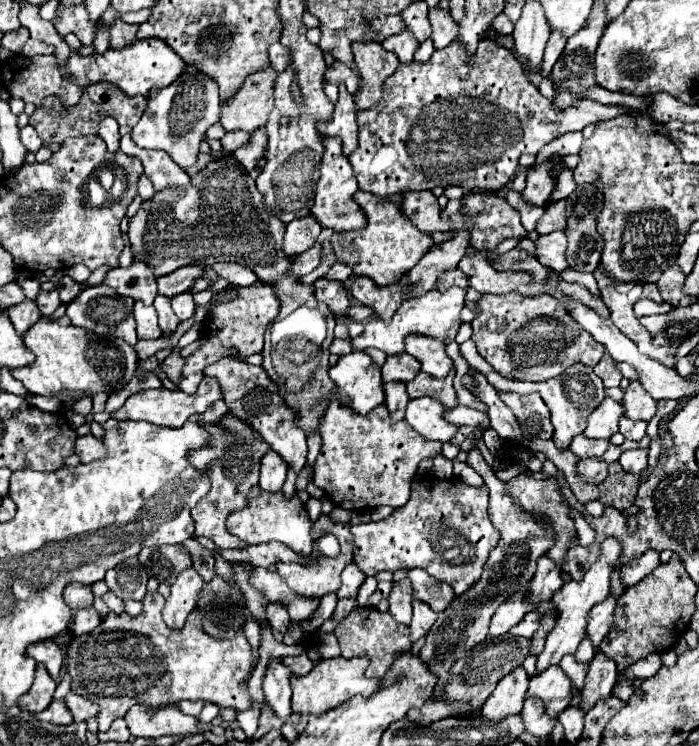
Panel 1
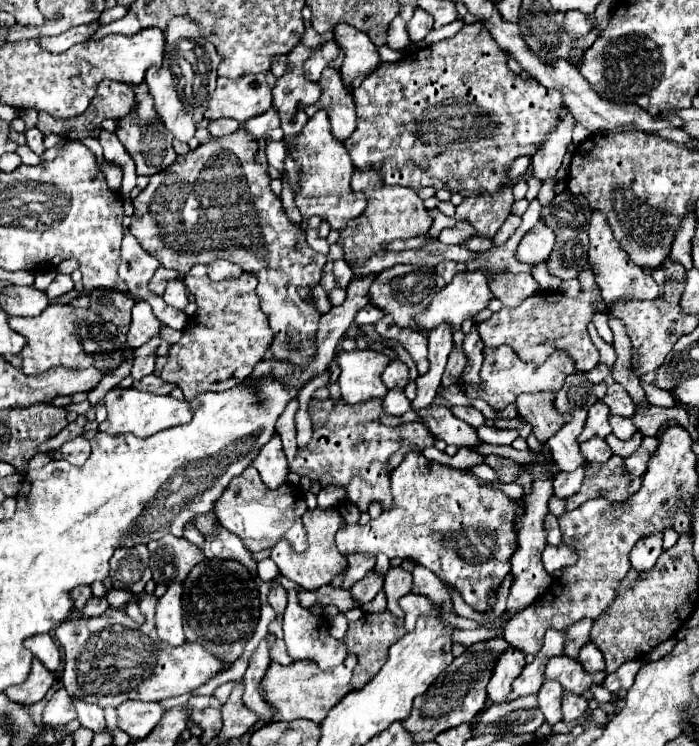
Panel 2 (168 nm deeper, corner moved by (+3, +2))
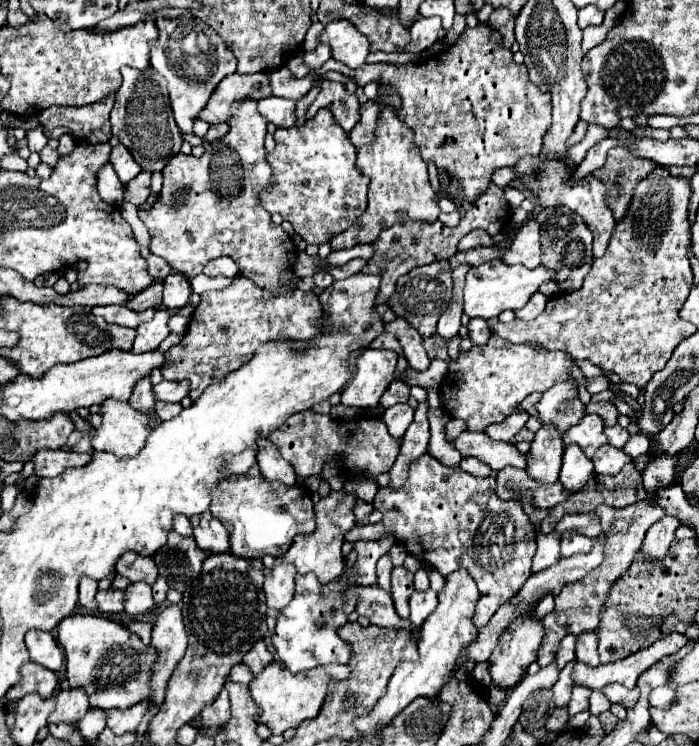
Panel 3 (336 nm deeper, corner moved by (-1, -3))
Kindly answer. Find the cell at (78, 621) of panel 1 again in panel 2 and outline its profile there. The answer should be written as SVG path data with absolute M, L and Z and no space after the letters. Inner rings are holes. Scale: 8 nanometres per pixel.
M92 596L92 598L86 602L86 606L84 606L84 610L82 610L82 616L84 616L84 618L100 616L100 614L104 614L108 608L110 608L110 604L106 602L106 598L96 598L96 596Z

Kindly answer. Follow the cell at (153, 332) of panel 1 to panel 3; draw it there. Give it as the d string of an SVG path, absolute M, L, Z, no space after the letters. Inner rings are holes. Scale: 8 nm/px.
M156 309L156 315L152 321L146 321L146 323L140 323L138 325L138 335L134 339L134 347L132 351L134 353L146 353L146 351L154 351L170 333L168 329L168 317L172 315L170 309Z

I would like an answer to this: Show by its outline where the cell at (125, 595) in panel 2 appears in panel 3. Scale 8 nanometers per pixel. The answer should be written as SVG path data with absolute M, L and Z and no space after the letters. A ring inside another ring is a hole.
M132 583L124 589L124 611L128 615L140 615L152 609L152 589L146 583Z

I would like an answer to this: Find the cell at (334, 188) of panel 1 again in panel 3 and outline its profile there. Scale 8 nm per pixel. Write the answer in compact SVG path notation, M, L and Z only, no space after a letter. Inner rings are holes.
M330 109L318 111L314 119L304 123L304 127L276 129L274 139L276 149L268 153L268 161L272 165L272 185L262 191L262 205L268 213L280 213L286 221L290 221L304 241L316 245L330 243L332 237L346 231L366 211L368 177L356 169L356 147L350 143L348 133L338 127Z

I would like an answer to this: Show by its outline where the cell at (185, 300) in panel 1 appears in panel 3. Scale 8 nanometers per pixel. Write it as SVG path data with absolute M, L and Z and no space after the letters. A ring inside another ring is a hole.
M170 275L170 279L164 279L164 307L166 309L172 309L172 311L178 311L182 309L190 295L192 295L192 289L190 289L190 281L186 275Z

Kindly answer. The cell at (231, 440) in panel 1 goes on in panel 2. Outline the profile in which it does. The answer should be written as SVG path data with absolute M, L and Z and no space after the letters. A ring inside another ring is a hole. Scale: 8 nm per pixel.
M206 514L206 516L198 516L198 518L194 520L194 524L196 524L196 528L198 528L198 530L200 530L202 534L214 534L214 530L218 530L214 514Z

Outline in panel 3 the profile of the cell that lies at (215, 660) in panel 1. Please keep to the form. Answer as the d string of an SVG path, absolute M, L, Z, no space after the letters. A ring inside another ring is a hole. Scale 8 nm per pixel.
M70 615L58 625L56 639L66 653L66 679L70 679L70 687L84 689L90 699L90 705L108 711L108 709L128 709L140 701L152 699L152 665L158 657L158 651L152 645L146 647L142 639L128 627L108 621L104 617Z

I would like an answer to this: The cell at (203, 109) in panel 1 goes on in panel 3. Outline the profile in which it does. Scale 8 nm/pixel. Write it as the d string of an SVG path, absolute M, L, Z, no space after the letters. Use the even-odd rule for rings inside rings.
M180 15L178 19L156 19L160 37L152 43L150 63L168 81L170 103L174 119L182 133L192 133L194 119L206 107L216 85L236 71L236 59L222 43L218 33L192 15Z

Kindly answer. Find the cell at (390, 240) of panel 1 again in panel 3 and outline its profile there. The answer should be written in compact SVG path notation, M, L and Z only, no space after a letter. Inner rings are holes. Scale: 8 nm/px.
M386 107L386 111L382 111L382 119L378 121L378 139L374 141L374 145L358 149L356 167L358 171L362 171L362 175L370 177L368 209L350 229L330 241L332 249L350 249L360 243L374 243L380 231L392 227L400 219L426 223L438 219L440 209L428 181L426 163L418 155L418 149L414 149L412 145L412 131L402 125L402 121L394 115L392 107Z

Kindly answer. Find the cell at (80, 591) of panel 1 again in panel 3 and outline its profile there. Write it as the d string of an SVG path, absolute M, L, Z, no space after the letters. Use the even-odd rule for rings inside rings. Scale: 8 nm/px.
M82 577L80 579L80 605L82 607L86 607L86 609L96 609L96 599L94 599L94 595L96 595L96 587L98 587L98 583L94 581L94 579L88 579L88 577Z

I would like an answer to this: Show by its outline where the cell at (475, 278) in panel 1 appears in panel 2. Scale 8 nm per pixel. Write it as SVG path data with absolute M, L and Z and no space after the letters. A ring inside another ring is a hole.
M498 274L490 280L492 294L506 306L520 306L522 300L540 292L538 282L530 274Z

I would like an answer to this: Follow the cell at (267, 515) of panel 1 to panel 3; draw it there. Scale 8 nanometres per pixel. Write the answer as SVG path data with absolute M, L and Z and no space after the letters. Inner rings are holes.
M256 465L246 475L238 475L238 479L226 479L222 487L216 487L212 495L210 511L230 531L230 539L232 539L230 551L238 557L250 557L250 559L262 559L264 555L280 557L292 547L296 535L310 535L314 531L314 503L310 499L308 489L302 485L286 487L282 483L266 483Z

